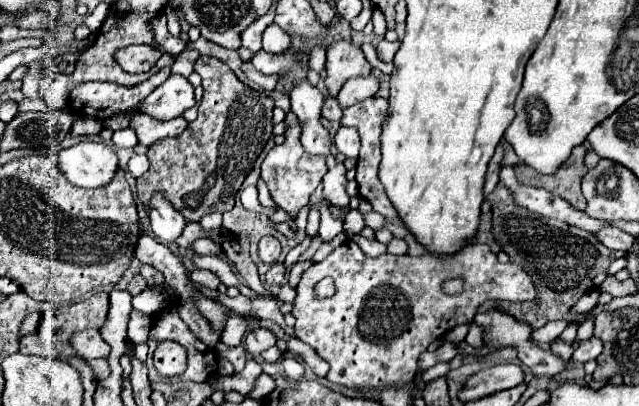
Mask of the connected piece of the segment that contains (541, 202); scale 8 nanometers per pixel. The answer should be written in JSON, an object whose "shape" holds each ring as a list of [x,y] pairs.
{"shape":[[[511,166],[501,168],[499,180],[501,180],[501,184],[505,184],[511,190],[515,204],[519,208],[529,210],[529,212],[537,212],[541,216],[561,220],[565,224],[577,226],[577,228],[587,230],[587,232],[597,232],[597,230],[603,230],[605,226],[611,224],[607,220],[597,220],[597,218],[587,216],[583,210],[573,208],[565,198],[561,198],[545,188],[533,188],[533,186],[519,184],[517,178],[511,174]]]}

